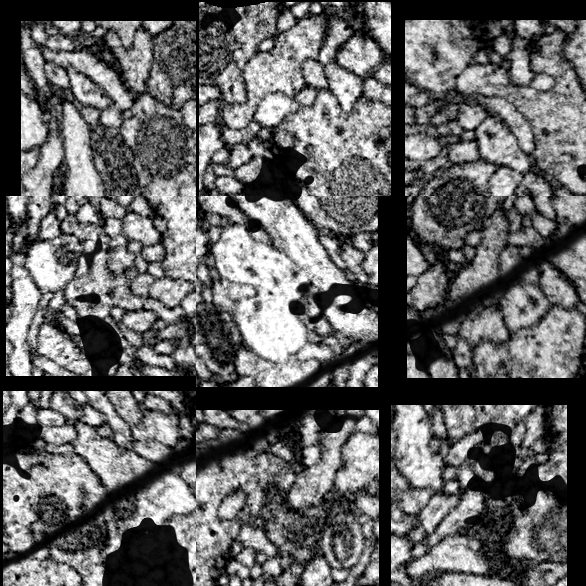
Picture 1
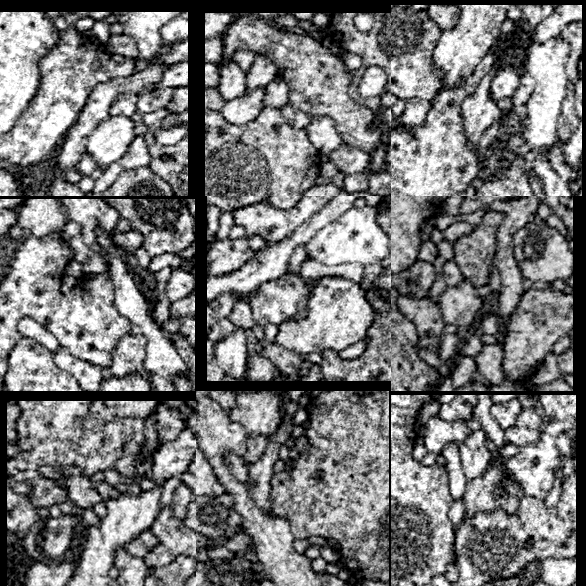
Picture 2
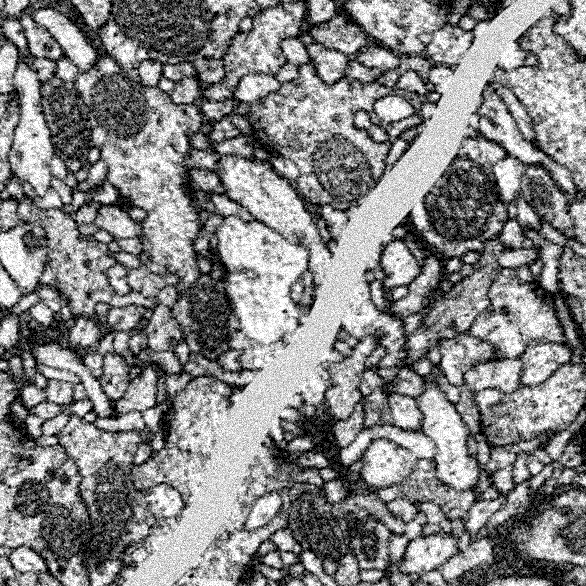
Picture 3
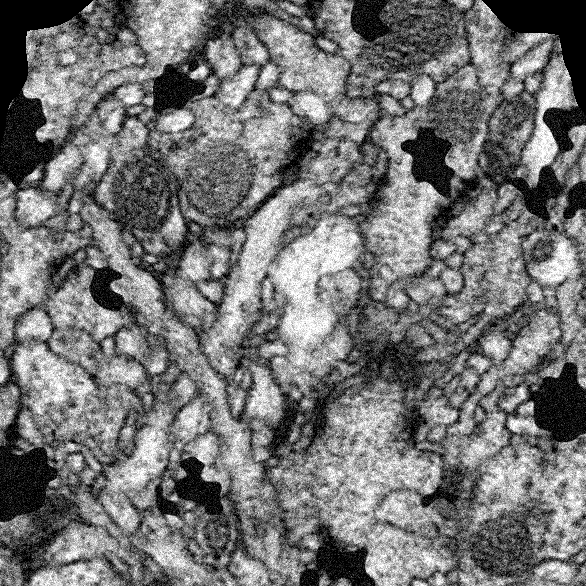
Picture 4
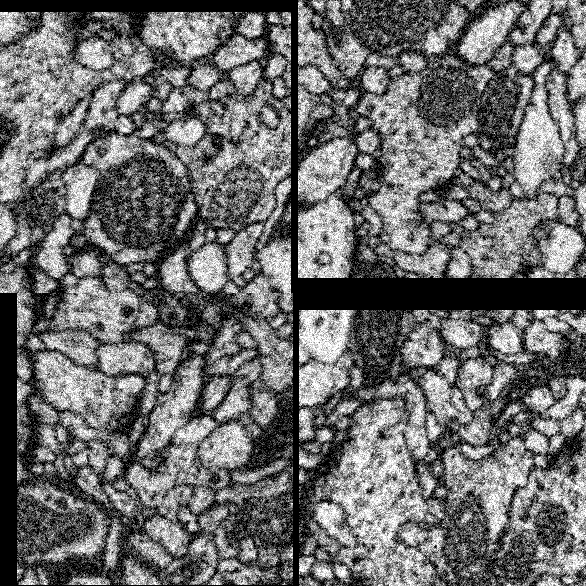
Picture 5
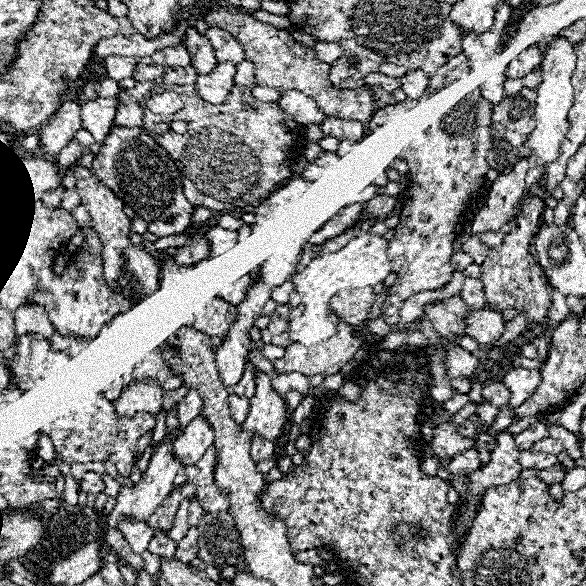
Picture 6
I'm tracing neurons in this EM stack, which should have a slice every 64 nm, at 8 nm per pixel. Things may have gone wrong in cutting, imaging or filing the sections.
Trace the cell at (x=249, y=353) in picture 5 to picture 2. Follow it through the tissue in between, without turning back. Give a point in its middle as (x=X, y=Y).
(x=169, y=424)

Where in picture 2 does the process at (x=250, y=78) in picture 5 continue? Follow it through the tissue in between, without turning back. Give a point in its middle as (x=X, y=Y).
(x=243, y=111)

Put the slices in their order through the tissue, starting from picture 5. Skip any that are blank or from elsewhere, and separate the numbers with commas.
5, 3, 1, 4, 6, 2

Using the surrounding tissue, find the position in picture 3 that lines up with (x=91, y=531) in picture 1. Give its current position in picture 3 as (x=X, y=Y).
(x=84, y=543)

